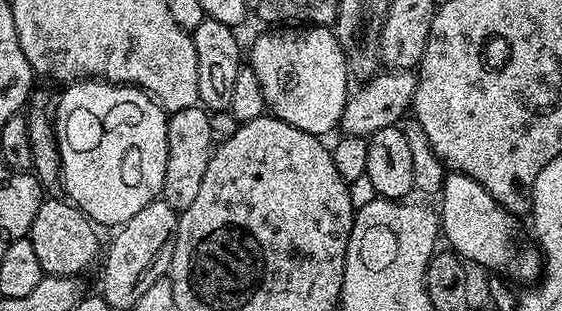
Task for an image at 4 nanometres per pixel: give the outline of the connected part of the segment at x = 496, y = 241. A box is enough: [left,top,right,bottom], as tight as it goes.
[440,171,514,270]

